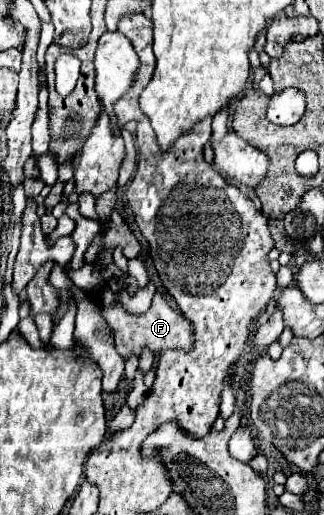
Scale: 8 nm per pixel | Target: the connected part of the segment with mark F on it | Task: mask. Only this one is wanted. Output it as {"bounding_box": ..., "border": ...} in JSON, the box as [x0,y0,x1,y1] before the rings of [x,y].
{"bounding_box":[91,292,193,360],"border":[[[155,292],[153,304],[145,314],[129,314],[125,310],[125,306],[121,304],[121,300],[117,298],[117,294],[115,294],[115,302],[109,308],[103,306],[97,296],[91,296],[91,300],[99,304],[105,322],[111,326],[117,352],[123,356],[123,360],[127,360],[131,356],[139,358],[143,348],[149,348],[151,352],[163,352],[163,350],[171,350],[171,348],[177,348],[177,350],[191,350],[193,348],[193,326],[189,326],[189,320],[183,314],[179,314],[179,310],[175,312],[169,306],[167,298],[161,292]]]}

